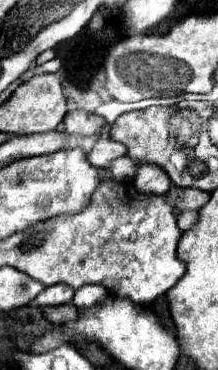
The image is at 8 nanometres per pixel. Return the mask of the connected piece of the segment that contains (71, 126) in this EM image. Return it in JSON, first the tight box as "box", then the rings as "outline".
{"box":[63,109,105,135],"outline":[[[75,109],[75,111],[67,111],[65,119],[63,119],[63,127],[67,133],[75,133],[75,135],[93,135],[99,133],[105,125],[105,119],[95,115],[95,113],[87,113],[83,109]]]}

